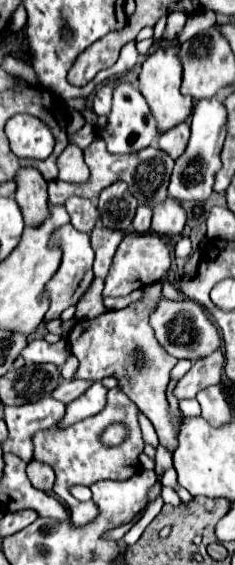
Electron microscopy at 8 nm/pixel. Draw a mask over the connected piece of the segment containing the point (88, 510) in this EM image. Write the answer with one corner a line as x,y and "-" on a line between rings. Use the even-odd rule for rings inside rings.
111,389
109,397
107,397
107,407
93,415
87,417
67,429
59,429
59,431
43,431
35,437
35,457
43,463
49,463
57,475
53,491
61,497
63,503
67,503
71,519
75,525
83,525
87,521
92,521
98,513
98,507
90,500
88,502
77,501
69,489
73,485
93,485
95,481
101,479
129,479
133,477
133,473
139,471
139,455
143,453
145,441
141,437
141,429
139,429
139,421
137,421
139,409
137,405
119,389
-
111,423
125,423
129,429
129,437
125,443
117,445
117,447
103,447
99,441
101,431
111,425

